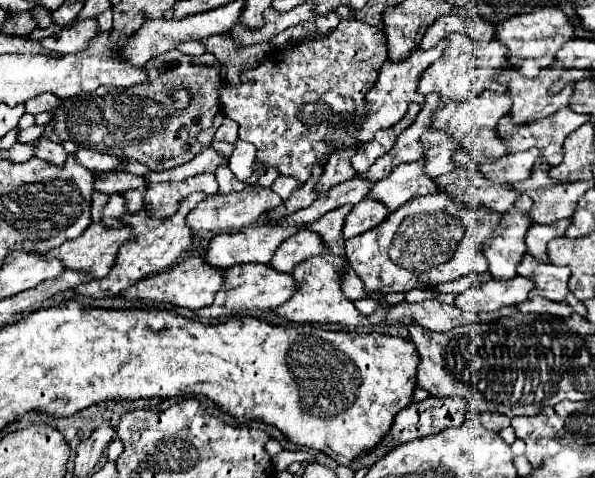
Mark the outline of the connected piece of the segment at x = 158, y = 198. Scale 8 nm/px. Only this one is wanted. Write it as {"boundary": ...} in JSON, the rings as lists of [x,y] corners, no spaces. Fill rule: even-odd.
{"boundary":[[[202,173],[188,177],[180,183],[156,183],[150,185],[144,195],[146,215],[156,219],[168,219],[178,211],[178,203],[184,201],[190,193],[200,191],[206,195],[218,193],[218,183],[212,173]]]}

